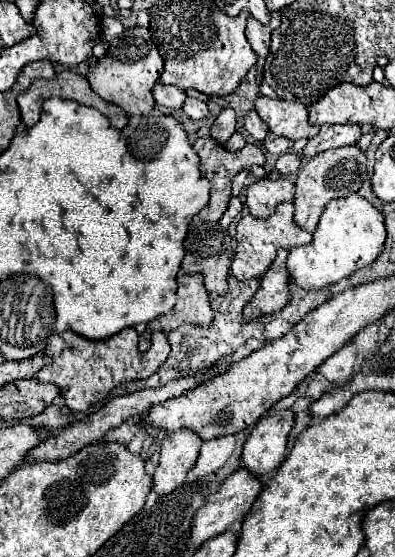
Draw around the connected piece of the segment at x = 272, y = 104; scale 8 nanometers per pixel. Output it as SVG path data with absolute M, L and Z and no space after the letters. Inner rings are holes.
M259 96L255 100L255 110L259 118L269 126L269 130L277 136L297 140L311 138L319 132L317 126L307 122L307 106L303 106L301 102L285 102L279 98Z

